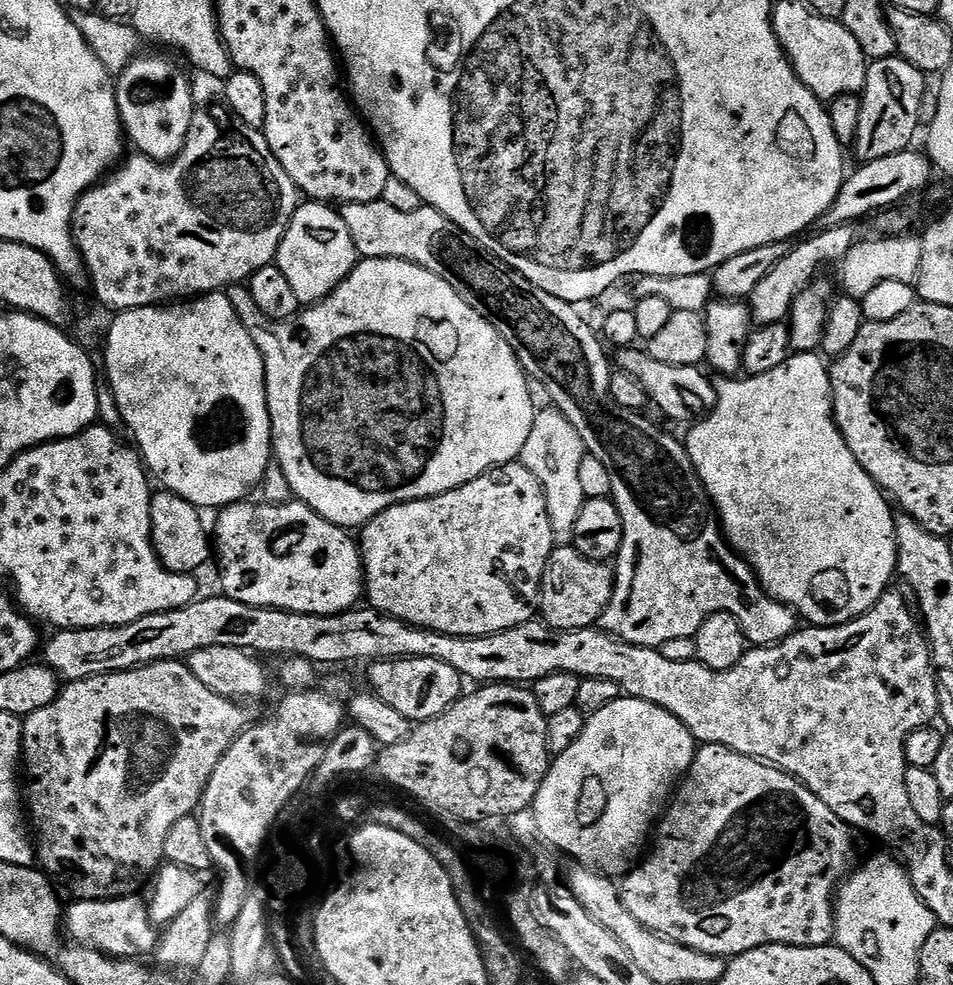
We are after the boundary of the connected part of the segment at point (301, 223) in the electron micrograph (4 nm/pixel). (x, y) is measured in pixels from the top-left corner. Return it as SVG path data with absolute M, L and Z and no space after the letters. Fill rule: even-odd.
M304 202L292 215L274 263L286 274L300 305L311 306L326 299L355 270L358 257L354 238L350 238L339 211L324 202Z

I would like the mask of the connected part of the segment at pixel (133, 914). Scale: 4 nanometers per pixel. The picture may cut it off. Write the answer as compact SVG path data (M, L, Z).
M121 894L116 900L76 900L67 905L62 916L62 928L69 941L80 946L99 948L107 956L124 958L129 955L128 947L155 949L158 932L148 912L148 904L136 896Z

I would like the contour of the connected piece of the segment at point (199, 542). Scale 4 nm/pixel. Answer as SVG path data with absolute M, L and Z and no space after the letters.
M167 490L153 491L150 502L150 530L152 531L152 545L166 570L174 574L186 574L187 576L199 573L199 568L204 568L214 556L214 544L210 539L210 528L204 525L201 509L196 508L186 498Z

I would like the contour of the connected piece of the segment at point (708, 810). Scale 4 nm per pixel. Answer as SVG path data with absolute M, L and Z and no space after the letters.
M700 744L696 750L696 757L688 767L688 775L680 781L678 791L671 797L662 819L654 832L652 853L644 865L633 867L623 877L622 895L624 905L650 931L663 936L665 940L673 940L690 950L698 950L707 956L722 956L731 958L741 956L755 948L767 944L785 944L799 948L822 948L833 943L836 935L836 901L838 889L842 881L853 871L852 859L856 856L856 848L852 845L853 829L849 828L818 794L814 794L800 780L795 780L780 768L772 764L765 764L762 760L755 760L749 756L738 754L729 748L717 744Z

